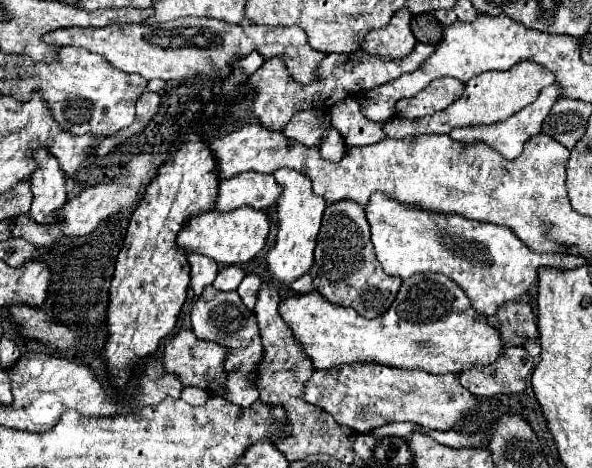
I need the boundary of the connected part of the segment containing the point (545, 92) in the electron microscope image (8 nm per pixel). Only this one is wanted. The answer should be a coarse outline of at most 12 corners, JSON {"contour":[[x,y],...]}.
{"contour":[[558,83],[540,91],[506,121],[456,127],[460,143],[484,141],[506,159],[540,133],[560,97]]}

